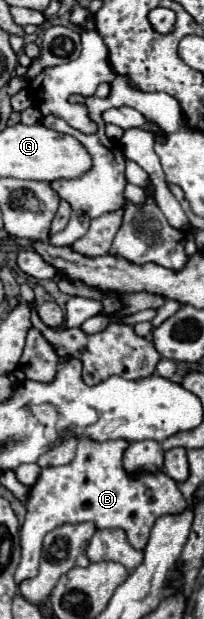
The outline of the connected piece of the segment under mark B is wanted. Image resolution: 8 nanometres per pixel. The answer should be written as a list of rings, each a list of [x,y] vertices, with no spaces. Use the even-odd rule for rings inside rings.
[[[88,438],[78,440],[76,458],[58,468],[44,468],[42,476],[30,488],[26,502],[26,520],[22,524],[22,558],[16,570],[16,582],[36,576],[44,536],[62,524],[94,522],[100,530],[120,528],[126,532],[128,542],[136,550],[144,550],[154,522],[166,514],[182,514],[188,504],[180,494],[176,482],[164,472],[128,474],[122,466],[122,456],[128,448],[126,440],[94,442]]]

